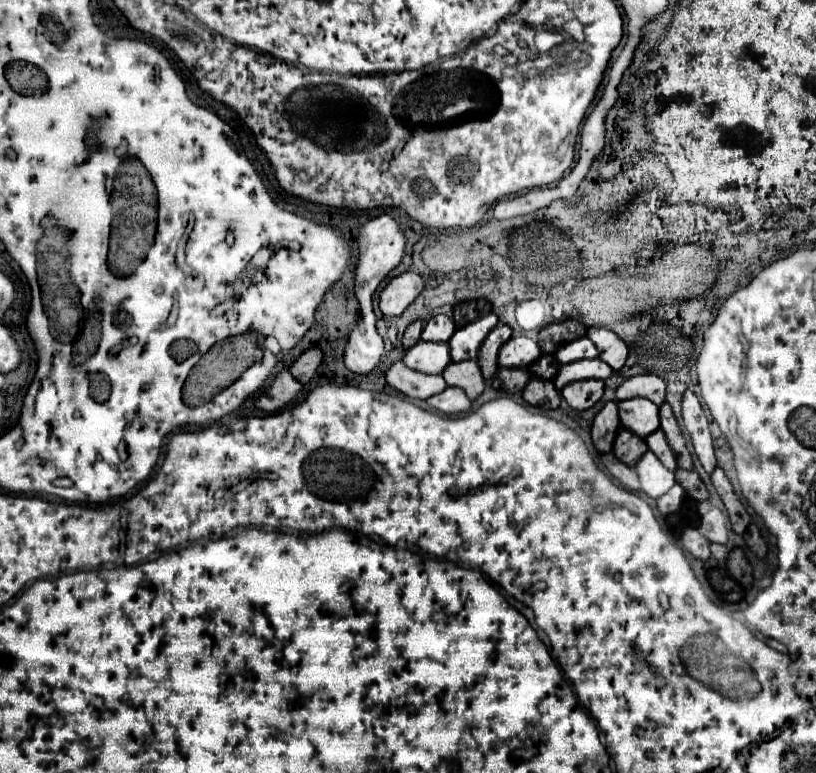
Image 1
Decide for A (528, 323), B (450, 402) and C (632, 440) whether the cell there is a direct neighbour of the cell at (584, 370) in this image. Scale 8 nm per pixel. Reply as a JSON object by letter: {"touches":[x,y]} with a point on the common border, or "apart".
{"A":"apart","B":"apart","C":"apart"}

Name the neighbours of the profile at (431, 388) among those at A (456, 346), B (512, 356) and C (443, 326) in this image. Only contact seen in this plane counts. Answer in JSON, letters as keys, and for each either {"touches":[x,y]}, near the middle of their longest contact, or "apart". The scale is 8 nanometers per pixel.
{"A":"apart","B":"apart","C":"apart"}

